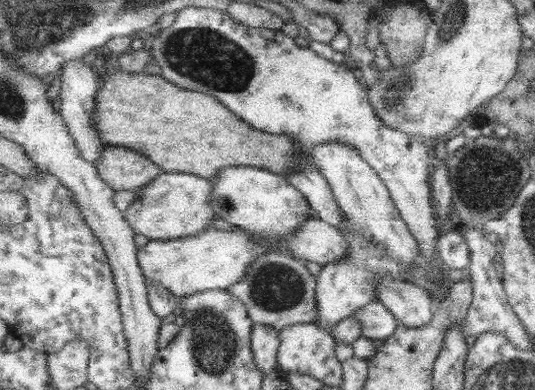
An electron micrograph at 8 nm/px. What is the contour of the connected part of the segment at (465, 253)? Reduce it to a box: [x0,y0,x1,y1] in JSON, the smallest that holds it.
[439,228,472,269]

